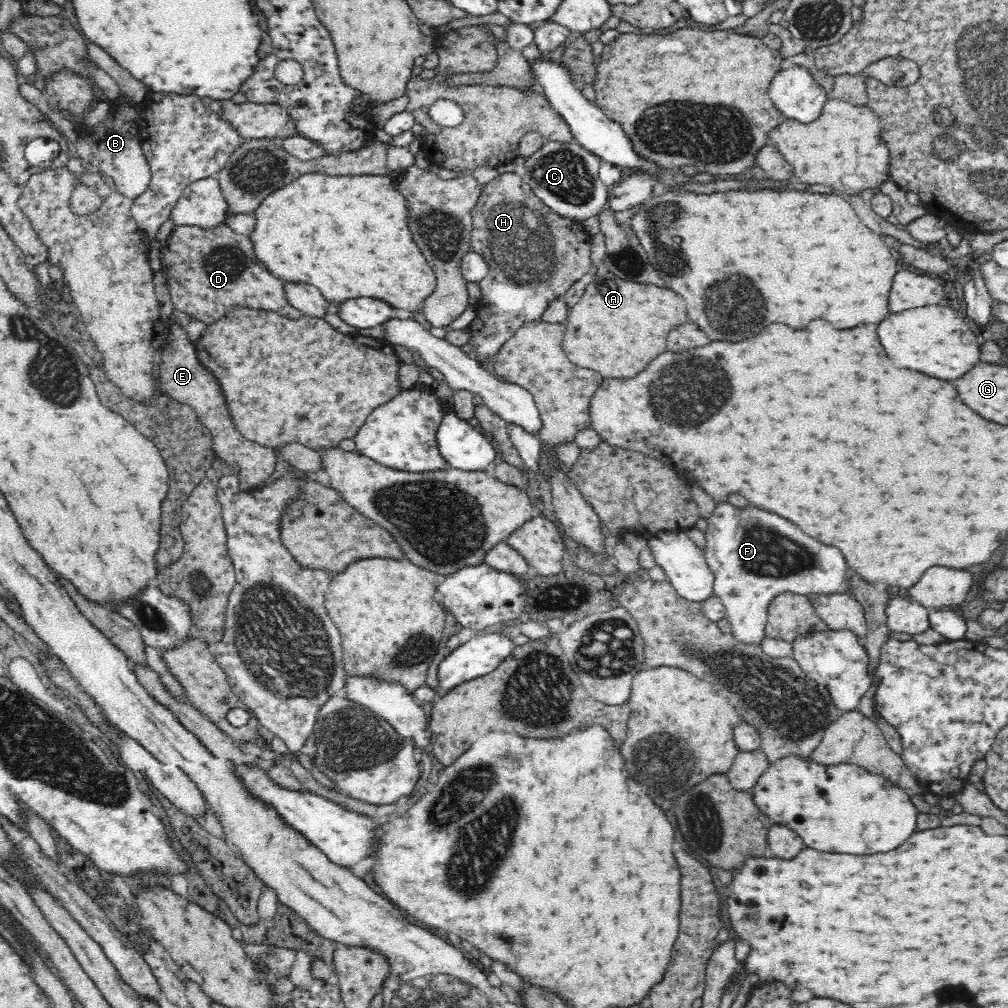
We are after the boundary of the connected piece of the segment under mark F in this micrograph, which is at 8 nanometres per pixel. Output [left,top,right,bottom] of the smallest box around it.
[704,504,848,643]

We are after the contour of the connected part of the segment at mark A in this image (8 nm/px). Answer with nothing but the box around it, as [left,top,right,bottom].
[563,271,688,379]

